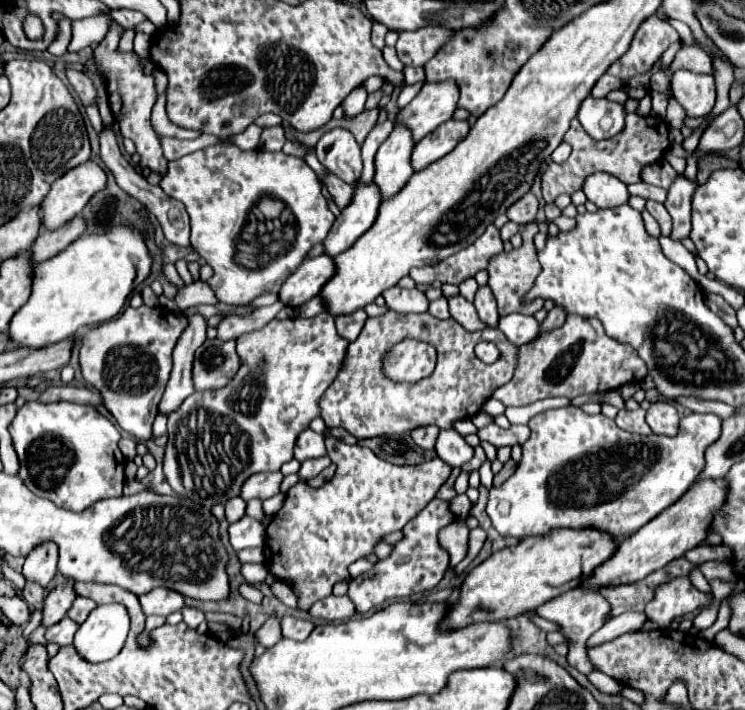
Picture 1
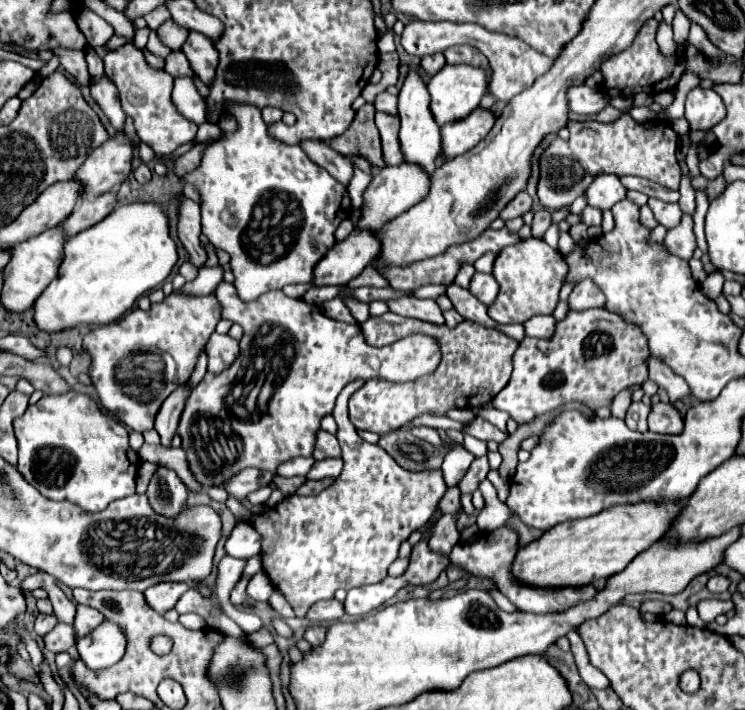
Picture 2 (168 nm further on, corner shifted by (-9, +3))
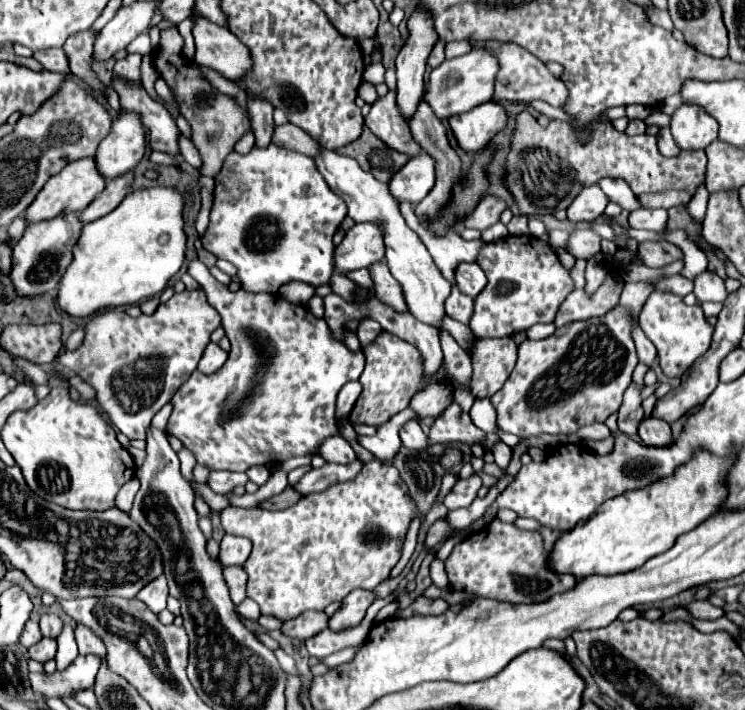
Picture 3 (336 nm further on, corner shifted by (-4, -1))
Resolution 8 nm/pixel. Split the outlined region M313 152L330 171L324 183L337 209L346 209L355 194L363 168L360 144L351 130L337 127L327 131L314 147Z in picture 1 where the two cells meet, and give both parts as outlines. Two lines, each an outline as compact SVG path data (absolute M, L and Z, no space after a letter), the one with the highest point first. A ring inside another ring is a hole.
M337 127L327 131L314 147L313 152L332 175L344 183L357 185L363 168L360 144L351 130Z
M331 173L325 177L324 183L327 186L327 191L329 191L329 198L332 198L337 209L346 209L355 194L355 185L344 183L342 179Z

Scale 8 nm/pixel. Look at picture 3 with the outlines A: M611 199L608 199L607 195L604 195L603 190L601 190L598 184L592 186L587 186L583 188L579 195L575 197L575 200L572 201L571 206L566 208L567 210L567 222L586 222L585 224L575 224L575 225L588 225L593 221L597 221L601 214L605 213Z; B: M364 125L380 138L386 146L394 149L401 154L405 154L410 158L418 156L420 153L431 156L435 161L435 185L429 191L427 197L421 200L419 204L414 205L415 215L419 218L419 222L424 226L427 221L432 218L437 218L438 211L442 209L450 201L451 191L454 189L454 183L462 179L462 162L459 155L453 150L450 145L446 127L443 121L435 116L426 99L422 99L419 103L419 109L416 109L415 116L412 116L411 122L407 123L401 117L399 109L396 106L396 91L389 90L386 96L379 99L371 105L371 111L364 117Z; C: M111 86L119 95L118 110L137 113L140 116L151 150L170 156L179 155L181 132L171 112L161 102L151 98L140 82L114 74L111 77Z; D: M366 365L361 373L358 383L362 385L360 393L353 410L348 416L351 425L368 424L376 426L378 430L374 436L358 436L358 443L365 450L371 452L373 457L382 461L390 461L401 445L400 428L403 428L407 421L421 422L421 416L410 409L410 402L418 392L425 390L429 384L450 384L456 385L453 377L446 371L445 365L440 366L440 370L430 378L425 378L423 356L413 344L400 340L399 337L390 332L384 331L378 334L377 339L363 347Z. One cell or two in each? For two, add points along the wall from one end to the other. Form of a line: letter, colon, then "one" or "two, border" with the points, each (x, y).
A: one
B: two, border (408, 123), (410, 134), (422, 152)
C: one
D: two, border (408, 408), (397, 412), (378, 427)

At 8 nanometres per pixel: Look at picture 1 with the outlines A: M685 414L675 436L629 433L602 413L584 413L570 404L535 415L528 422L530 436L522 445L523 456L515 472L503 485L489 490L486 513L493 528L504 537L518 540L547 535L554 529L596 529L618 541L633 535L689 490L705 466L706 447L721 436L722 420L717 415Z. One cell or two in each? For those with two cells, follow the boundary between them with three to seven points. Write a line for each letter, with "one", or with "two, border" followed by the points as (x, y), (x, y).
A: one

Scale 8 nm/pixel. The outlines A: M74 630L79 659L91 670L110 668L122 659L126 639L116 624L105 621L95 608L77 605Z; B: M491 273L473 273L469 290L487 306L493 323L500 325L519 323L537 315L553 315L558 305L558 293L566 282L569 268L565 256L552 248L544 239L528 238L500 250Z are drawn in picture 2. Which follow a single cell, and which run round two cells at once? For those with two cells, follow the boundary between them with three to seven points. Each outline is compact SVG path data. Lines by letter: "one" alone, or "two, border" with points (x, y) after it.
A: two, border (105, 621), (86, 635), (77, 638)
B: two, border (491, 273), (498, 284), (498, 290), (488, 306)

